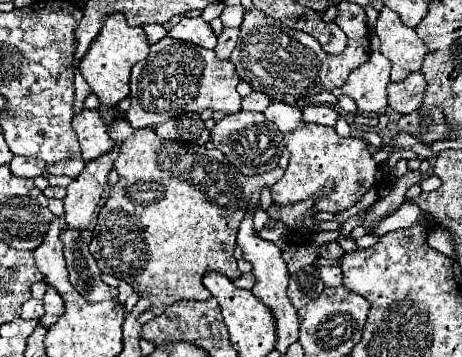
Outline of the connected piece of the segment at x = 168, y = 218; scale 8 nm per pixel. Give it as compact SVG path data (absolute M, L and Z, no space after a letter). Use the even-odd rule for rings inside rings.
M125 118L111 124L109 136L119 144L119 156L113 164L119 174L119 182L111 188L111 194L97 216L93 240L89 244L99 270L103 274L119 276L131 284L141 298L151 302L149 310L155 316L163 314L163 310L177 300L207 300L209 292L205 292L201 282L205 272L215 270L225 274L229 280L239 278L241 272L233 256L239 222L247 210L255 210L259 206L261 188L273 186L283 176L283 170L273 168L265 174L243 176L219 150L187 146L185 142L167 142L159 138L153 128L135 130Z

